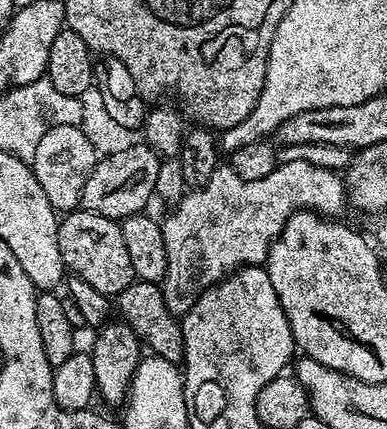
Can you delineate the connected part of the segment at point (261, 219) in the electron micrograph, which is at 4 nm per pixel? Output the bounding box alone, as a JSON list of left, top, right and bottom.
[160,159,348,314]

